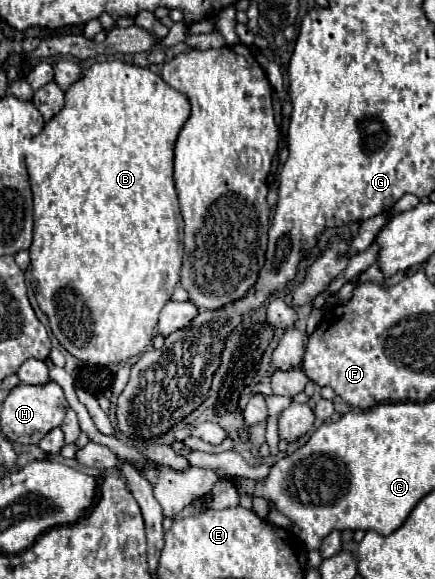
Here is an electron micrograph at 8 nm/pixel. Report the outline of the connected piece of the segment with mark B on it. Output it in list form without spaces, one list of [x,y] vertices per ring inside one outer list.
[[[105,60],[95,62],[89,70],[83,72],[81,80],[73,82],[65,92],[65,104],[59,114],[55,114],[43,130],[31,140],[31,146],[25,154],[27,172],[31,190],[33,190],[33,244],[29,248],[31,254],[31,272],[37,282],[37,302],[39,308],[47,314],[51,332],[61,342],[61,346],[73,354],[75,358],[95,364],[95,366],[117,366],[119,362],[141,354],[155,336],[155,326],[161,308],[169,302],[173,288],[179,284],[181,258],[183,258],[183,218],[179,210],[179,200],[173,182],[173,148],[179,130],[185,126],[191,114],[191,102],[185,94],[165,84],[165,80],[151,72],[149,68],[141,68],[137,64],[129,64],[123,60]]]

